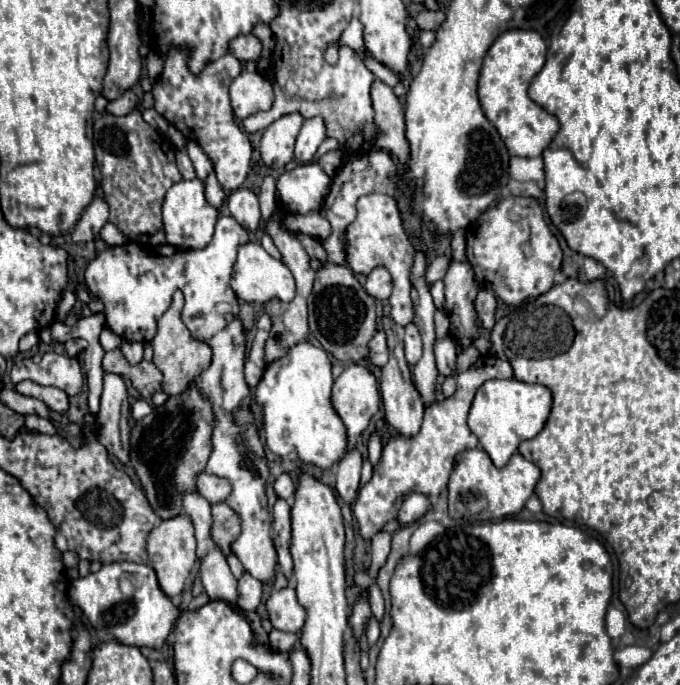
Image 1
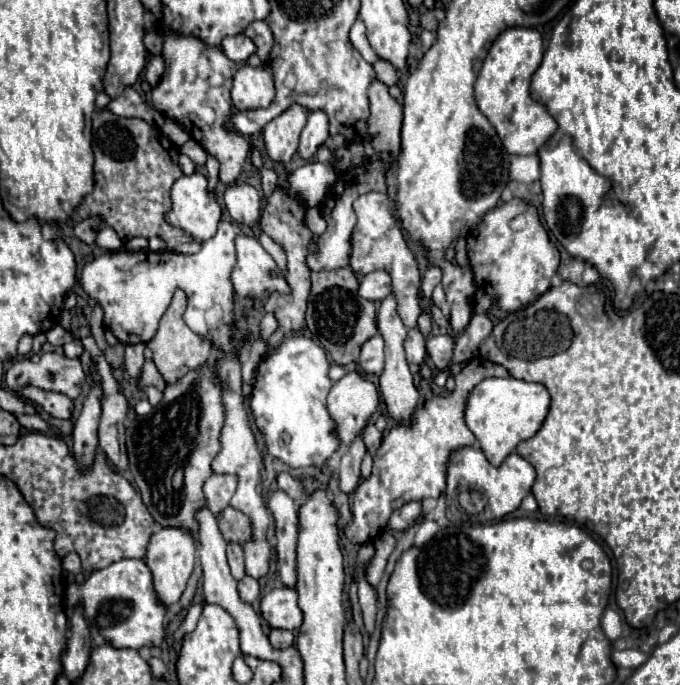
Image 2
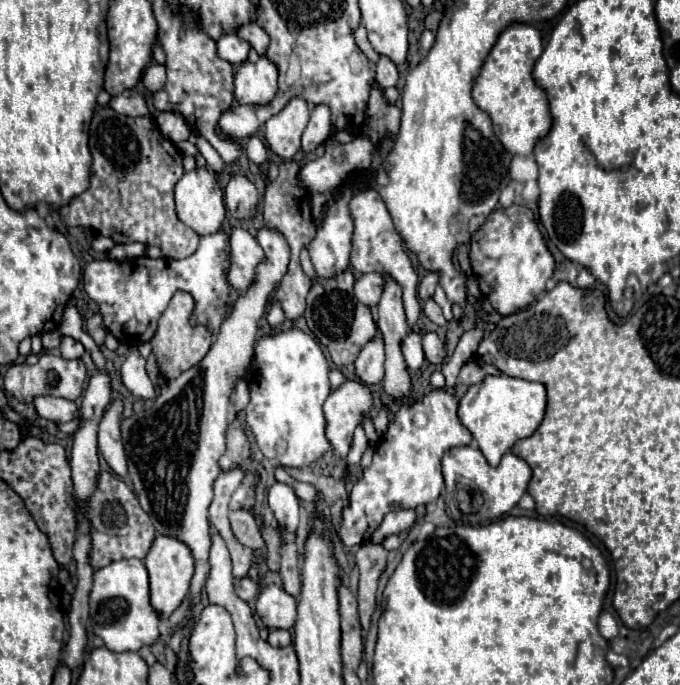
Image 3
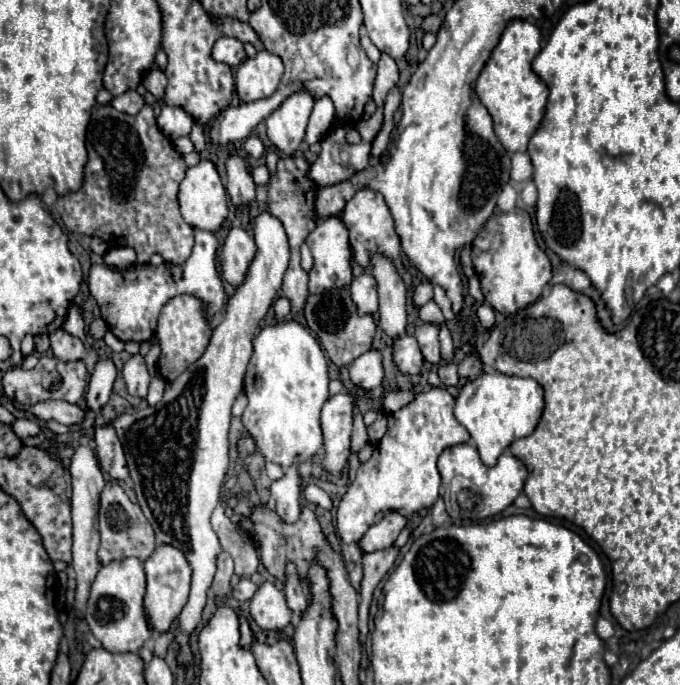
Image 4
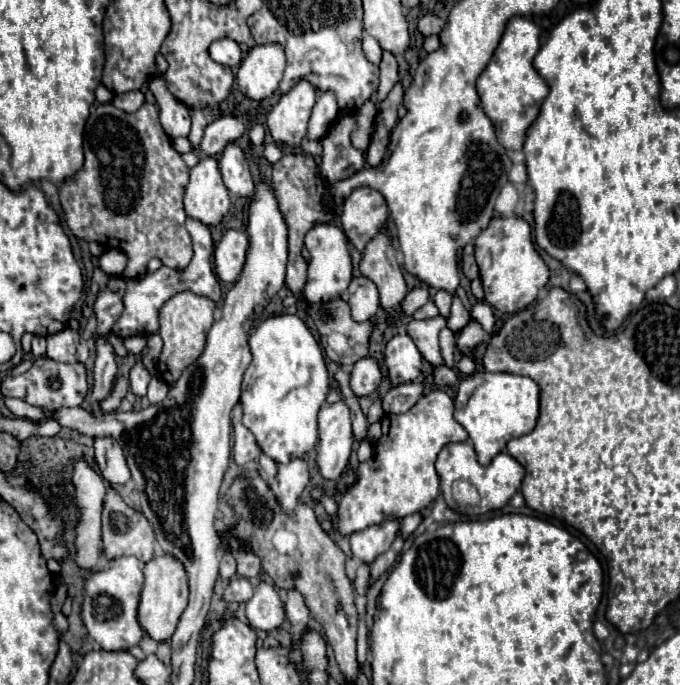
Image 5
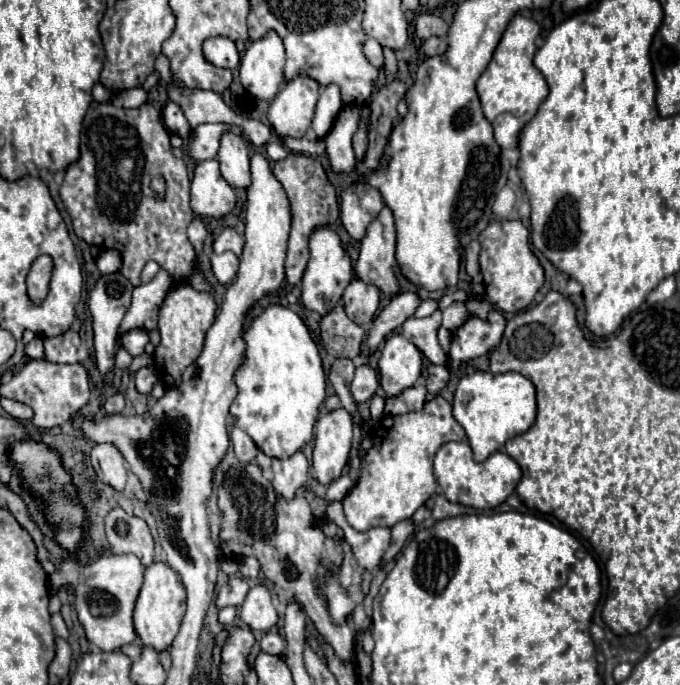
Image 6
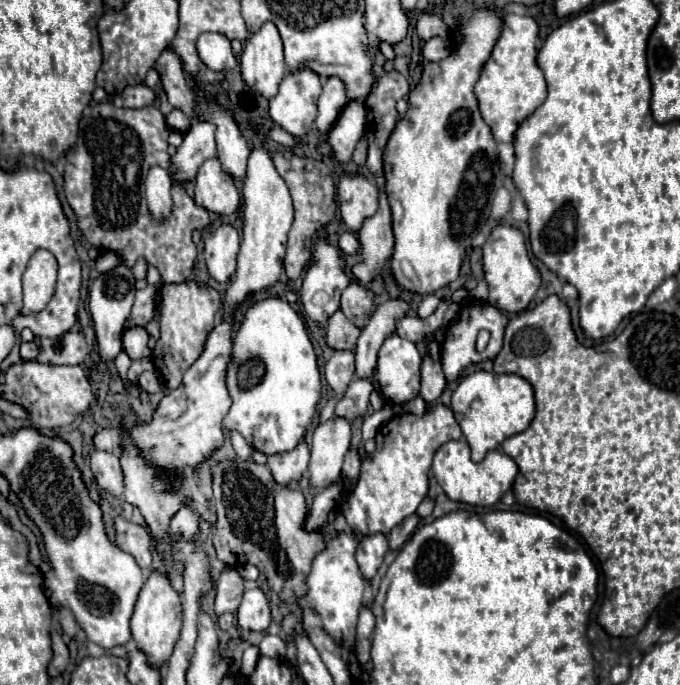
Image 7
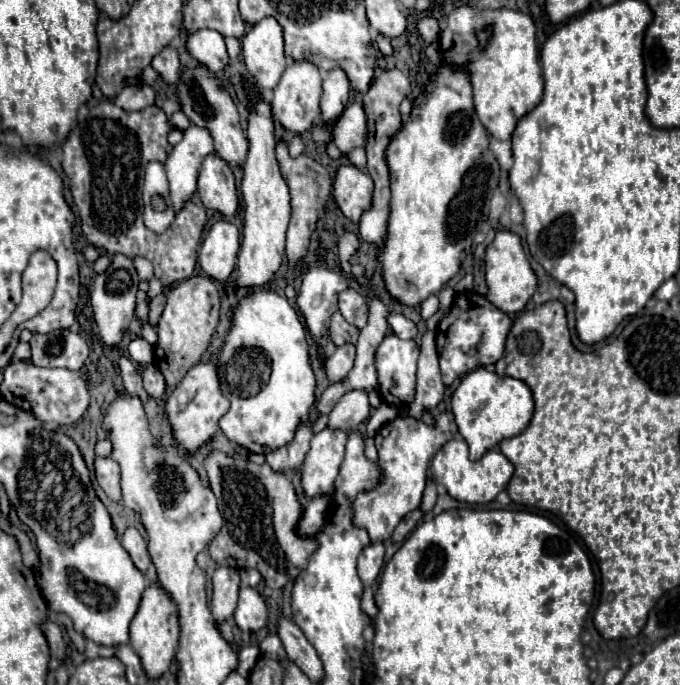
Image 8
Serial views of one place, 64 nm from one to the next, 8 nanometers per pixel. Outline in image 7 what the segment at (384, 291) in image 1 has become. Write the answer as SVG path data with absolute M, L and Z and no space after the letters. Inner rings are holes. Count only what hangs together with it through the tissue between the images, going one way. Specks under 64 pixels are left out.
M352 282L344 292L342 292L342 306L340 310L344 316L356 324L358 328L364 328L370 320L370 314L374 310L374 294L364 288L362 284Z

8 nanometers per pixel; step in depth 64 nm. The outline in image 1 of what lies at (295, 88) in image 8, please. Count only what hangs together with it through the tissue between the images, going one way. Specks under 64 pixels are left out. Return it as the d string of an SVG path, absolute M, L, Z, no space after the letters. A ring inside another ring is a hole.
M298 112L286 114L280 120L272 122L260 142L260 154L266 166L284 168L294 156L294 142L304 124L304 118Z

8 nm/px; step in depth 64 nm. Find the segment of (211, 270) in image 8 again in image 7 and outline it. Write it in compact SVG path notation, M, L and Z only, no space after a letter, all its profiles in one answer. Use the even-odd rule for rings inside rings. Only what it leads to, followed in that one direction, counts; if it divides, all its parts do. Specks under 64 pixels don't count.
M222 224L204 242L204 262L210 276L224 284L236 272L236 256L240 248L240 236L234 226Z

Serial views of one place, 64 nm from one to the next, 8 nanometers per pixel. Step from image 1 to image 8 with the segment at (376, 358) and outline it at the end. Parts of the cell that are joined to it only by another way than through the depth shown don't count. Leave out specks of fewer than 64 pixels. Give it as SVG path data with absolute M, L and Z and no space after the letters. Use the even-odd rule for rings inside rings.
M352 390L340 398L340 402L328 414L328 428L350 432L370 416L368 394L362 390Z

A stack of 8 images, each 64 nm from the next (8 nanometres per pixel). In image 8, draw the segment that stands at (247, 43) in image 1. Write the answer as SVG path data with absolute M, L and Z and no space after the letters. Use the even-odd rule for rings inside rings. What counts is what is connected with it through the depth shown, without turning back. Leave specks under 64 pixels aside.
M198 30L190 34L186 38L186 52L216 74L220 74L230 60L224 38L216 30Z

